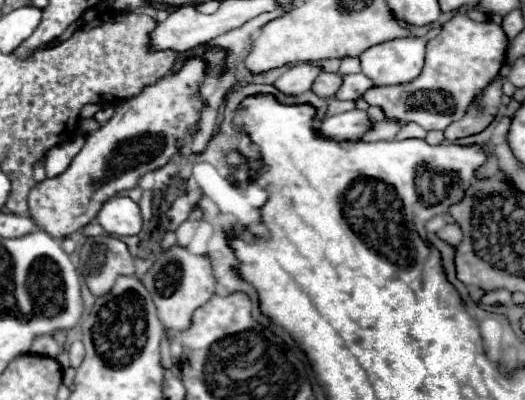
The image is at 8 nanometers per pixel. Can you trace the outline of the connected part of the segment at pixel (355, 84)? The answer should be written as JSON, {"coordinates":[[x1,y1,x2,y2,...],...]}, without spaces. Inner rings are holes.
{"coordinates":[[346,74,342,78,344,86,340,86,340,90,336,92,338,100,358,100,372,86,372,80,364,74]]}

